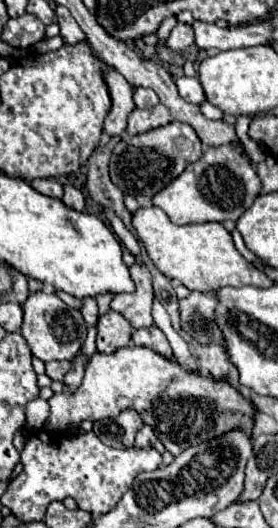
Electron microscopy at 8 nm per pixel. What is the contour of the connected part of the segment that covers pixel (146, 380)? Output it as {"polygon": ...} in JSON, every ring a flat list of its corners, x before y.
{"polygon":[[128,346,116,354,94,352,82,384,76,390,64,386,60,394,54,394,48,400,48,406,50,418,46,428,54,432,78,428,82,420,96,422,102,418,116,418,122,410,132,408,154,428,156,436,174,456,188,446,222,436,234,428,242,428,250,434,256,412,256,408,252,408,252,404,248,404,248,400,244,400,244,396,226,380,224,384,216,384,210,376,190,374,178,362,140,346]]}

